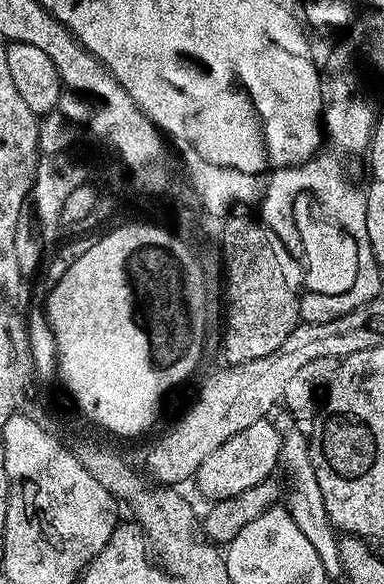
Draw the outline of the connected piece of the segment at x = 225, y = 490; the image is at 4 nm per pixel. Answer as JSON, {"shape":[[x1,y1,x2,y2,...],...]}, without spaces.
{"shape":[[268,418,255,421,255,425,247,425,235,437,223,441,203,465,199,465,195,476,195,484,209,501,226,499,235,493,243,493,243,489,251,489,259,485,259,481,270,478,273,470,278,470,281,462,281,434,277,431,276,422]]}

